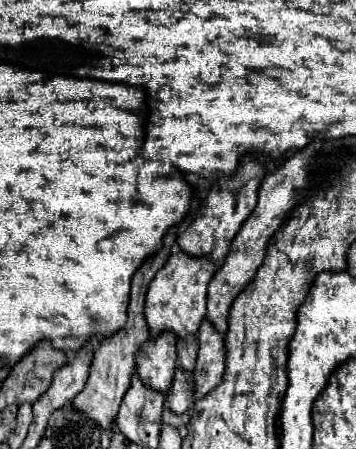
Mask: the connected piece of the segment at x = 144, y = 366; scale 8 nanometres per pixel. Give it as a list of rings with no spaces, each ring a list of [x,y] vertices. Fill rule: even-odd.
[[[163,332],[155,340],[149,338],[143,346],[143,352],[137,354],[137,374],[141,382],[161,394],[167,394],[171,388],[171,380],[177,368],[177,348],[175,334]]]

